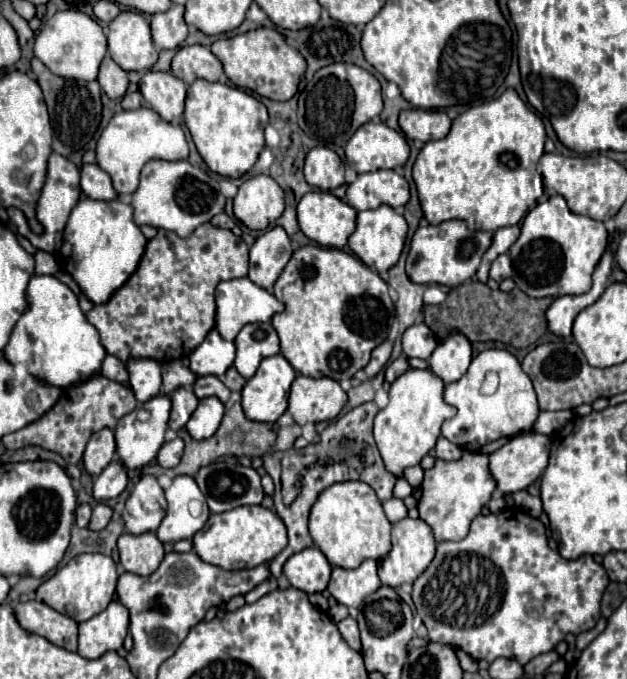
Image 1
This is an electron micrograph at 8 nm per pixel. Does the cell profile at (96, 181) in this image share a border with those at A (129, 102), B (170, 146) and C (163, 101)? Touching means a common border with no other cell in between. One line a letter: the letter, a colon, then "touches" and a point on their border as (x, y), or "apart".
A: apart
B: touches (110, 178)
C: apart

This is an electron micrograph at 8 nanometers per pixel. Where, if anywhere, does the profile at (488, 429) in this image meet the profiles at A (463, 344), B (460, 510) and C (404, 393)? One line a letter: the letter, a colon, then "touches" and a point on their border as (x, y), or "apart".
A: touches (463, 375)
B: touches (475, 452)
C: touches (450, 405)

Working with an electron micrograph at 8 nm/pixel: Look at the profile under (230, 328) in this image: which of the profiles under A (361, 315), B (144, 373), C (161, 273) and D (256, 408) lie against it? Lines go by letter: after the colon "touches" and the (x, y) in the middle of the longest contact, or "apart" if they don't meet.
A: touches (281, 302)
B: apart
C: touches (215, 295)
D: apart

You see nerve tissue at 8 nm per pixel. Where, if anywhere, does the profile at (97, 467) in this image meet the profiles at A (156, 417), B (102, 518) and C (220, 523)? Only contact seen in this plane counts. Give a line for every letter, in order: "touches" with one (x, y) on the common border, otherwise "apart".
A: touches (115, 443)
B: apart
C: apart

